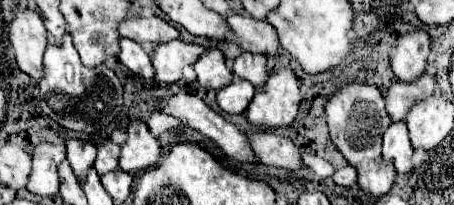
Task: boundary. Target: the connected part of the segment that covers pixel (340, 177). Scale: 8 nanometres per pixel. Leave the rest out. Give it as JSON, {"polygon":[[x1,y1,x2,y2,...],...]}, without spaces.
{"polygon":[[346,165,346,167,342,167,340,171,336,171,336,173,332,175,332,179,334,179,334,183,340,185,340,187,354,187,354,185,356,185,356,169,350,167,350,165]]}

